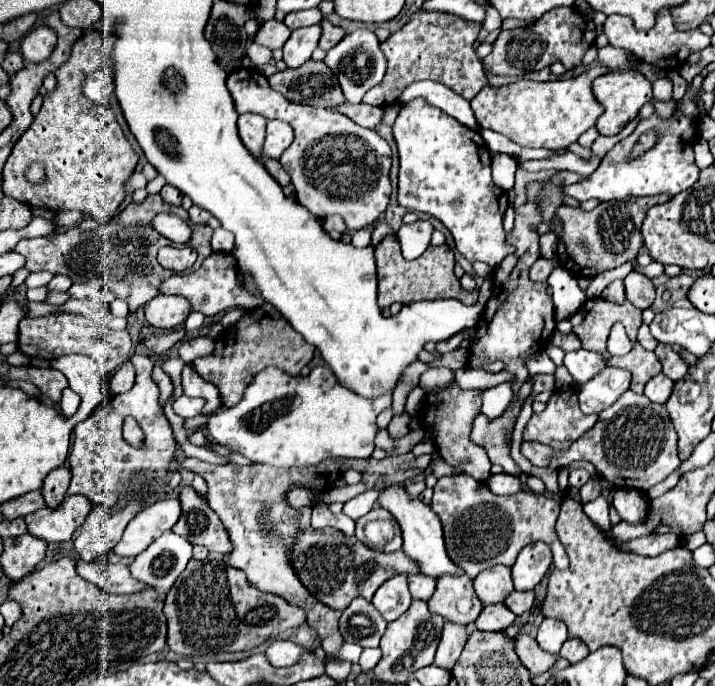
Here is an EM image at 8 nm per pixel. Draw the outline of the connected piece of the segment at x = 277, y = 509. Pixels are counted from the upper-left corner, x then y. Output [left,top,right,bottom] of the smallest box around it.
[182,458,370,654]

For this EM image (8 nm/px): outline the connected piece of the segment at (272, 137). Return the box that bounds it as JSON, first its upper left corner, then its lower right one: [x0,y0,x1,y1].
[262,120,292,158]

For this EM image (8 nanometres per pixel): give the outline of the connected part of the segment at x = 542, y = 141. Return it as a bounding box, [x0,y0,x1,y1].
[470,66,608,150]

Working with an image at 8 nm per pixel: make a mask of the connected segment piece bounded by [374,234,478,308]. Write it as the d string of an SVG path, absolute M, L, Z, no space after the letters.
M388 234L376 248L374 258L378 266L378 304L380 308L390 306L392 302L410 304L412 300L438 300L438 298L458 298L462 304L474 304L478 294L466 292L460 286L460 280L454 276L454 252L442 244L442 246L428 246L426 252L408 262L404 260L400 252L400 242L394 234Z

